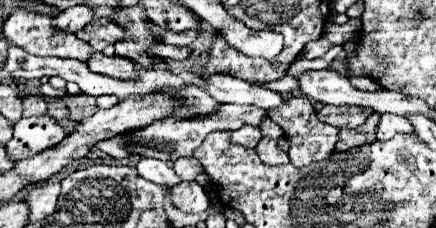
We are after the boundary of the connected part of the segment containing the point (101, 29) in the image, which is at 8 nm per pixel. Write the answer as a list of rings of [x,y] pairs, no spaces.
[[[100,19],[100,23],[88,23],[84,29],[76,33],[78,39],[90,43],[96,51],[102,51],[106,45],[114,45],[124,39],[126,29],[110,19]]]

